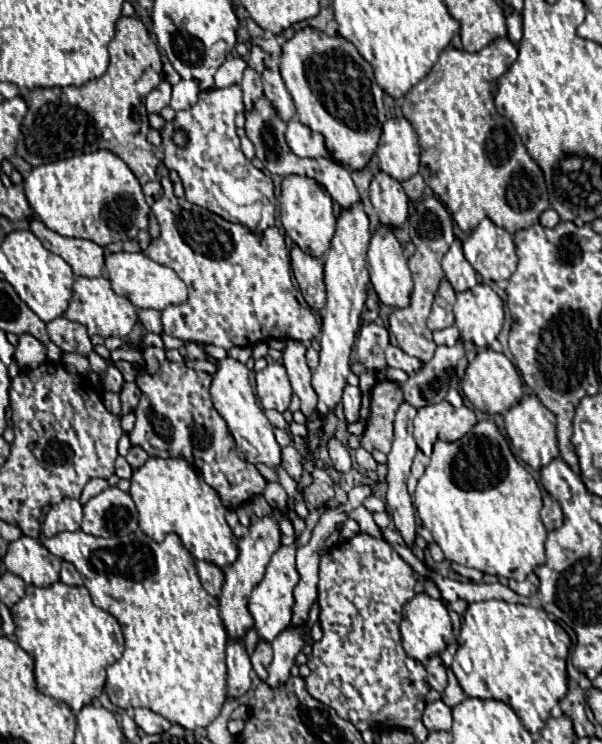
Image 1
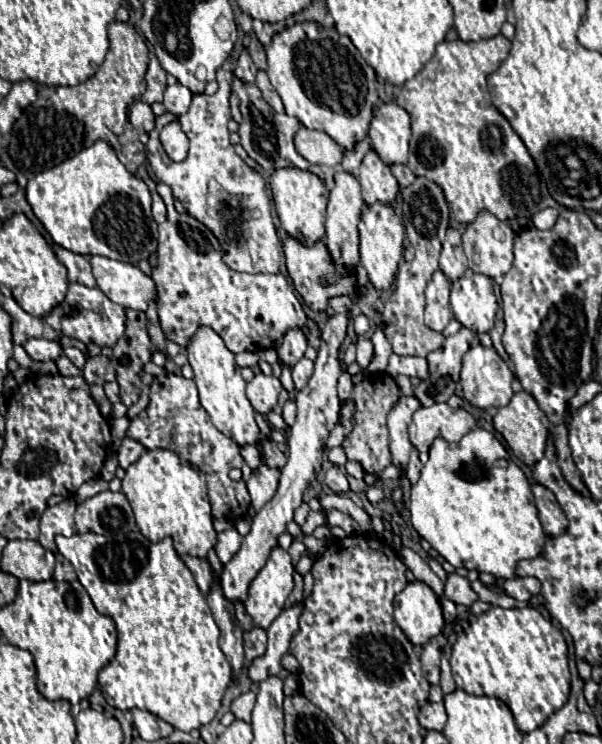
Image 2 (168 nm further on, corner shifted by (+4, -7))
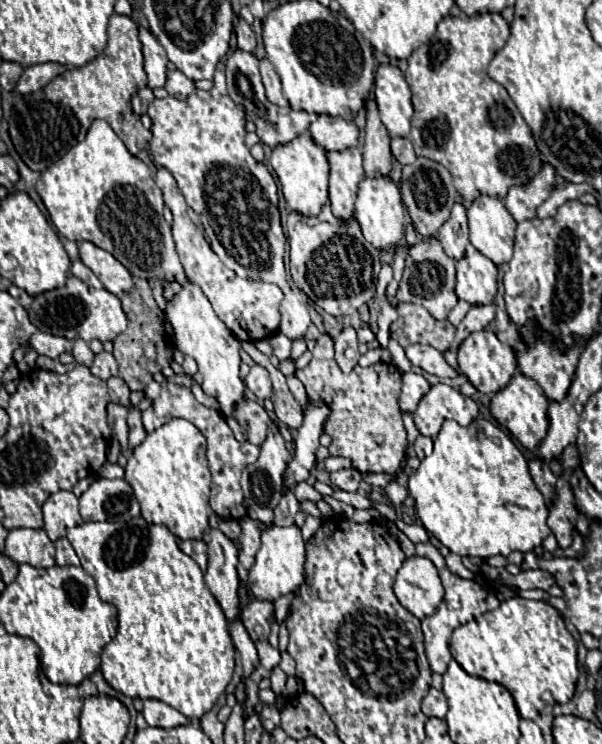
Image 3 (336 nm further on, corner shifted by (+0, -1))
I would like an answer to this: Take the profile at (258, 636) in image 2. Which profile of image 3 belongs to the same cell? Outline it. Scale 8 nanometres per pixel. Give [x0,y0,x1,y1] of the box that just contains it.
[242,598,274,640]

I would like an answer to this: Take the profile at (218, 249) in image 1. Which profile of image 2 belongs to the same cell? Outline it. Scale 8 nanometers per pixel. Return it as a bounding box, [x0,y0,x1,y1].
[152,184,308,354]

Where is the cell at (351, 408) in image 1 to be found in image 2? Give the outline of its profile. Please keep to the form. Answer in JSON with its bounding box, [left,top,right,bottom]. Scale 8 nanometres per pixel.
[338,364,352,402]

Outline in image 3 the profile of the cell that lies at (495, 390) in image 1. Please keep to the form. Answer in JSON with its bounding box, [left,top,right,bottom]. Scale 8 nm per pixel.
[458,330,516,394]

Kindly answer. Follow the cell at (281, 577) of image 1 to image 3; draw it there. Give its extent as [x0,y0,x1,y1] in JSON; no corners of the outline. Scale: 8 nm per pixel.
[248,524,306,602]

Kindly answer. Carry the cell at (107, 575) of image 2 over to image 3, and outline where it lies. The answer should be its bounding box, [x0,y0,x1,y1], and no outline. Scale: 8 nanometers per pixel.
[68,516,234,718]

